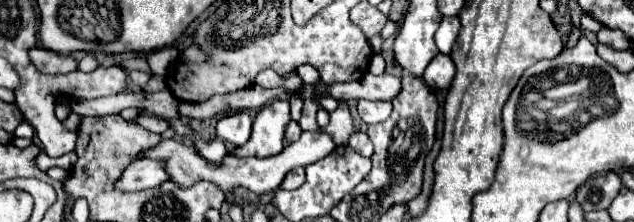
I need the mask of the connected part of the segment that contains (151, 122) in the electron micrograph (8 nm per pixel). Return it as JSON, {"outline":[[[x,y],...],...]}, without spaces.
{"outline":[[[140,114],[136,118],[136,121],[138,121],[142,127],[146,127],[146,129],[150,129],[150,131],[154,131],[154,133],[164,133],[164,131],[168,129],[168,123],[166,123],[166,119],[154,115]]]}

